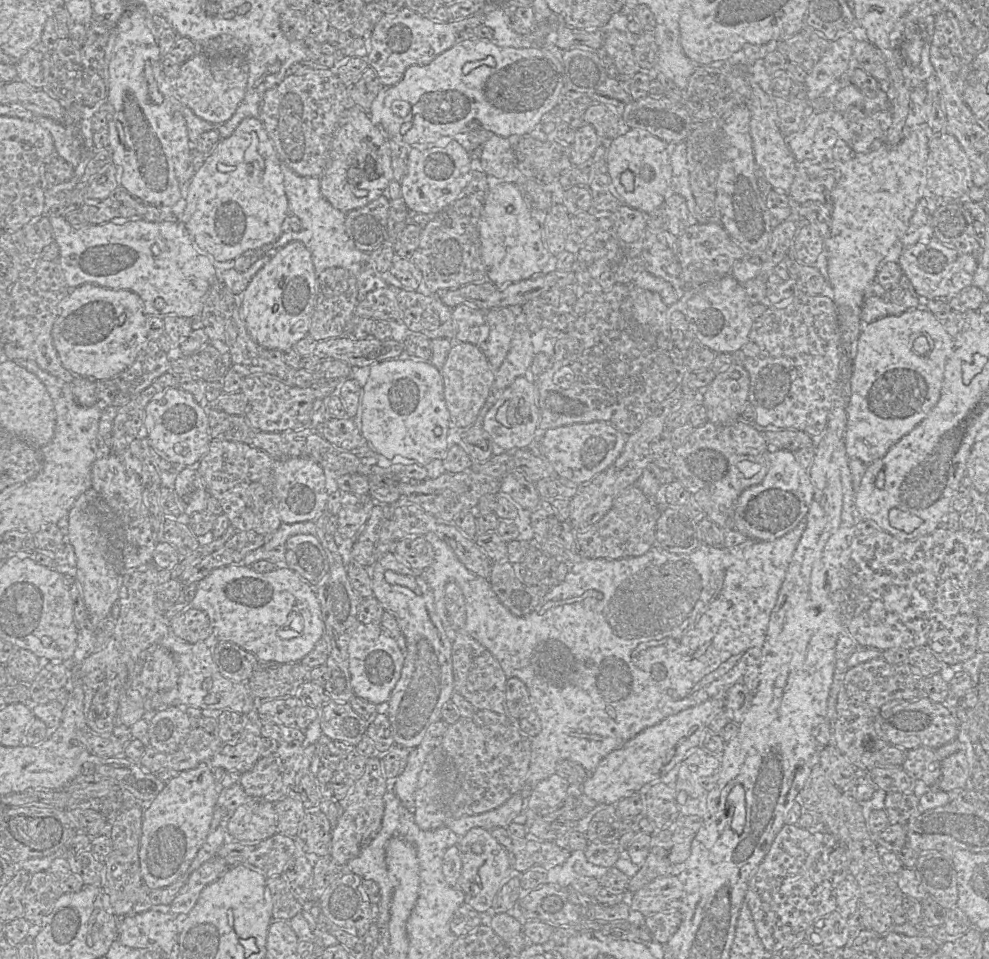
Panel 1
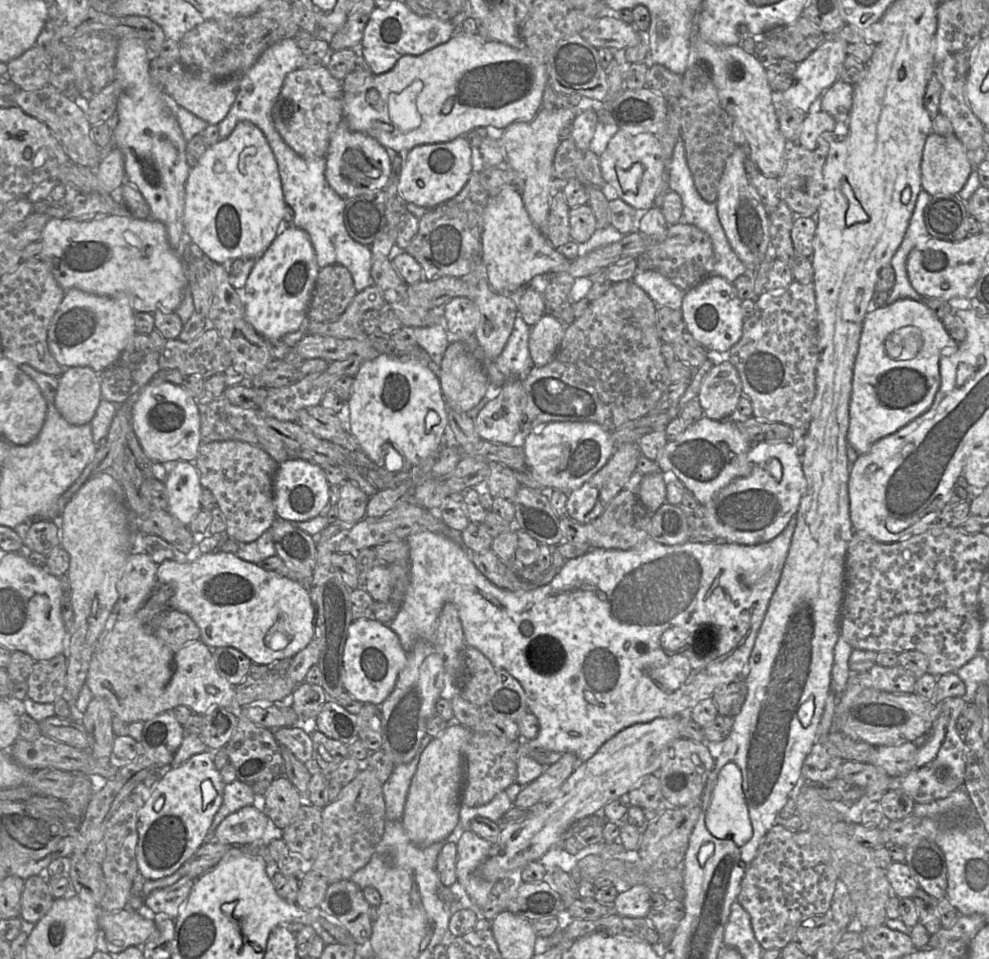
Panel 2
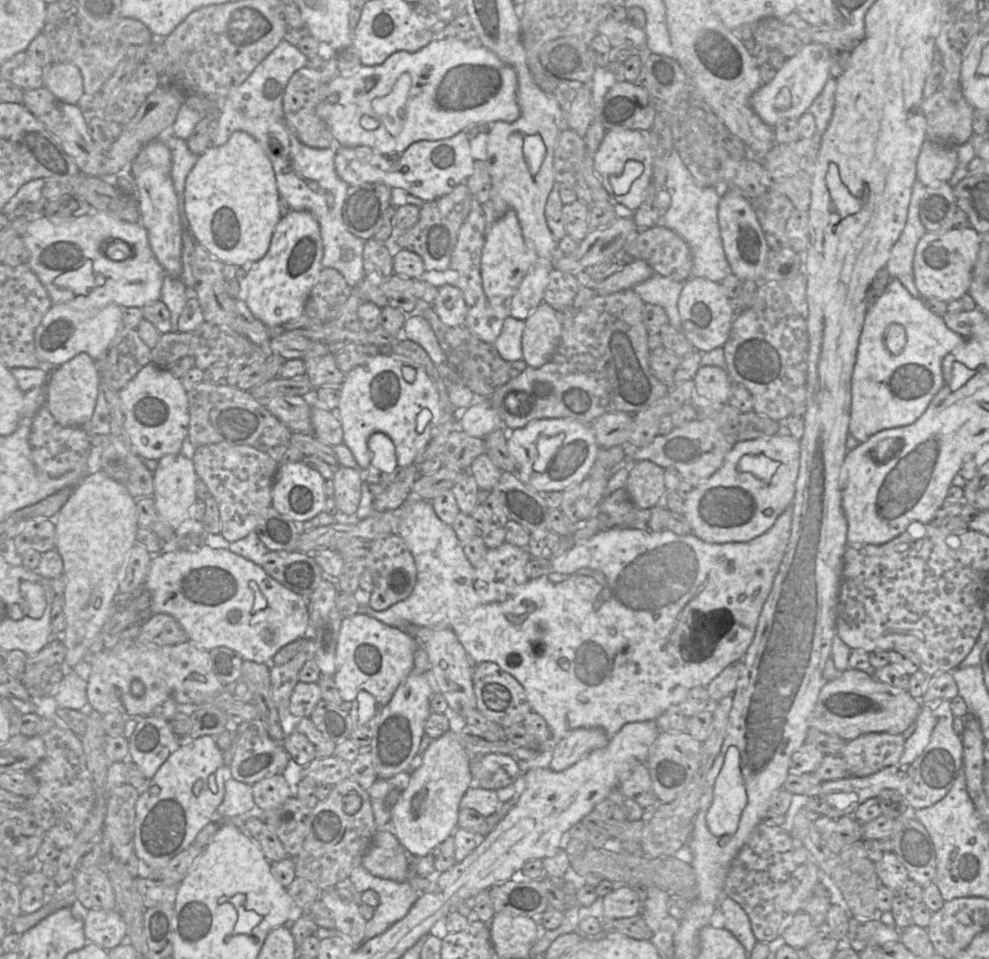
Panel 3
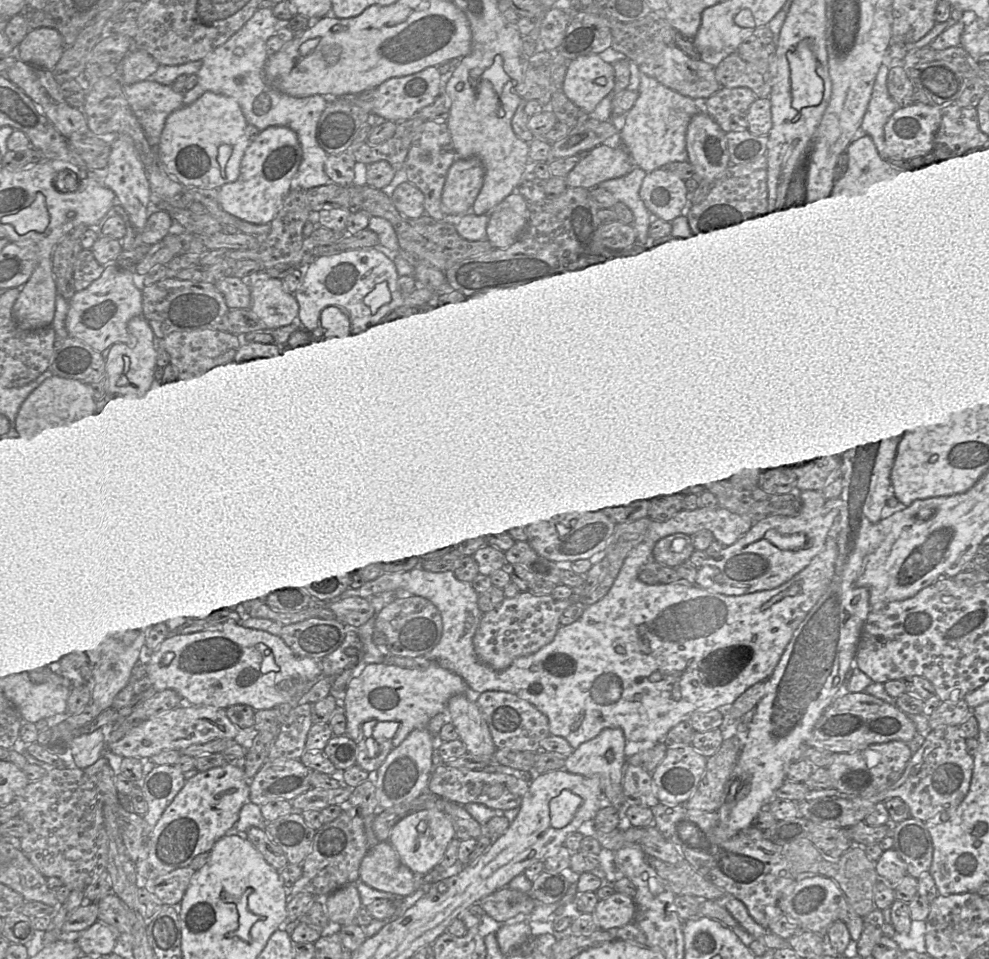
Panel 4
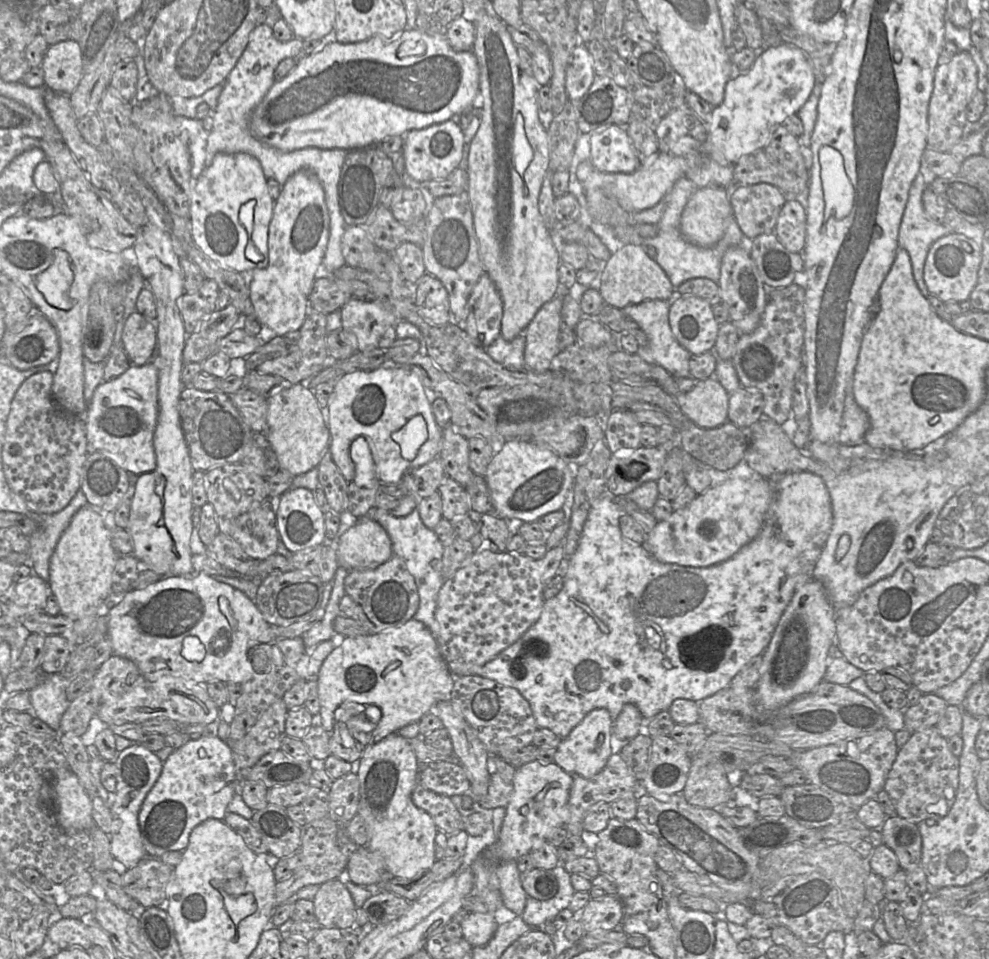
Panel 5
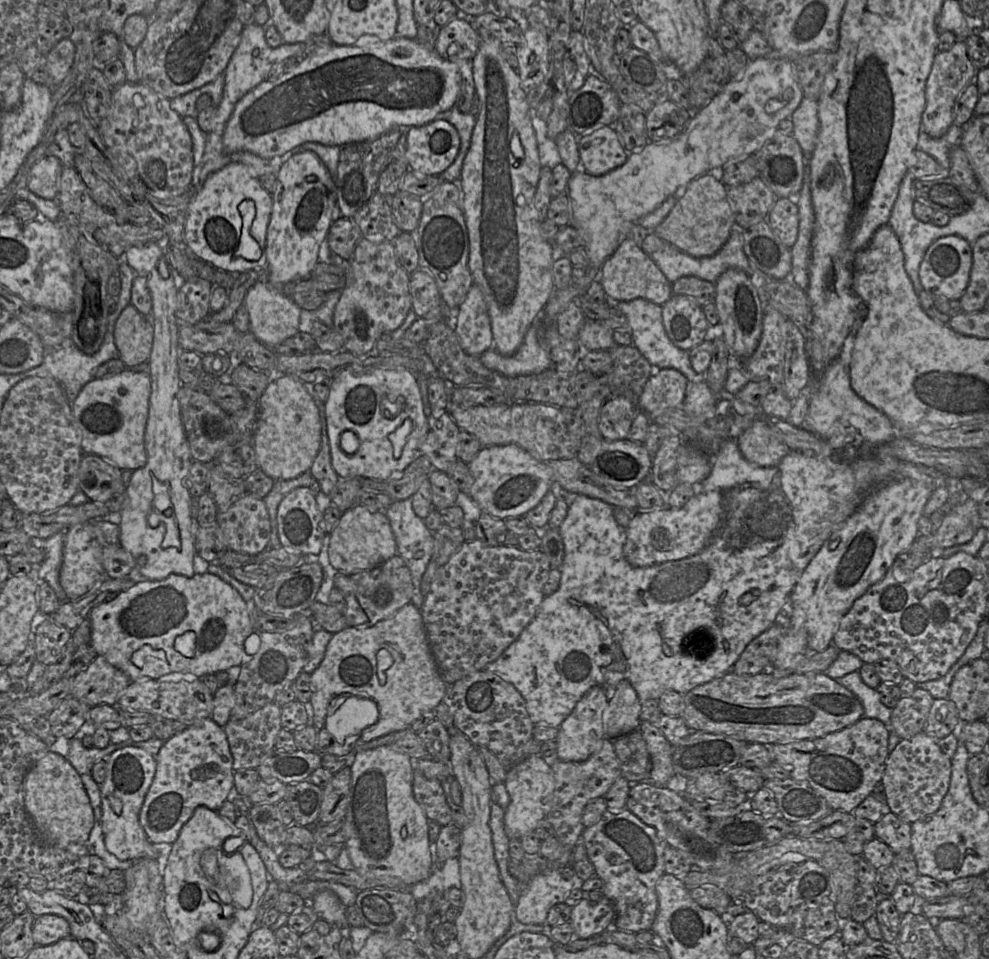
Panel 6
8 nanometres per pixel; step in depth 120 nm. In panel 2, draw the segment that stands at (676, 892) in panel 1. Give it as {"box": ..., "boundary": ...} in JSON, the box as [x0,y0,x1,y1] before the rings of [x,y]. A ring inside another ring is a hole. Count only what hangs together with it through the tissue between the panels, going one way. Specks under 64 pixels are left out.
{"box":[613,885,651,918],"boundary":[[[635,885],[618,893],[613,902],[615,913],[629,918],[645,918],[651,910],[651,891],[646,885]]]}

